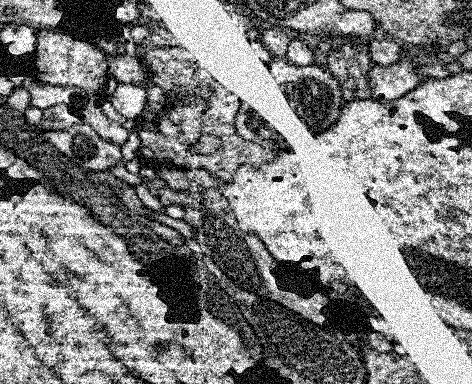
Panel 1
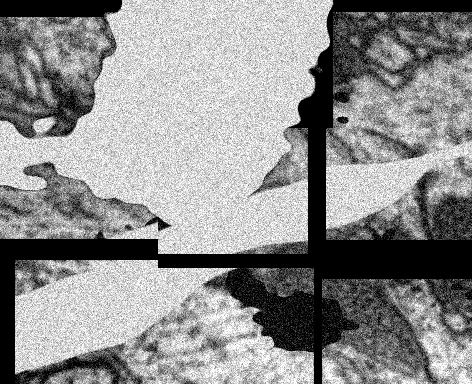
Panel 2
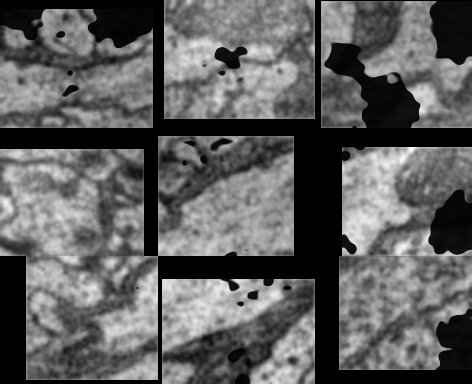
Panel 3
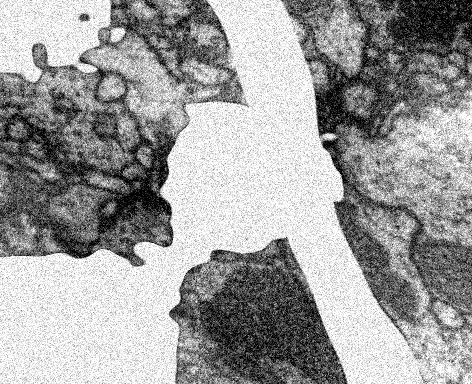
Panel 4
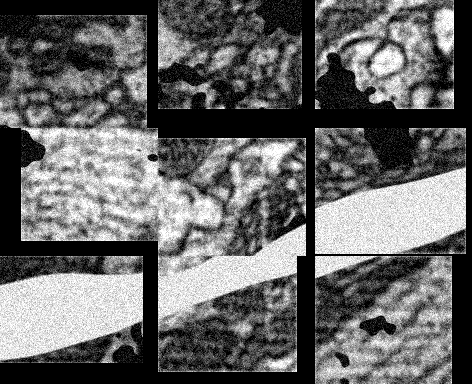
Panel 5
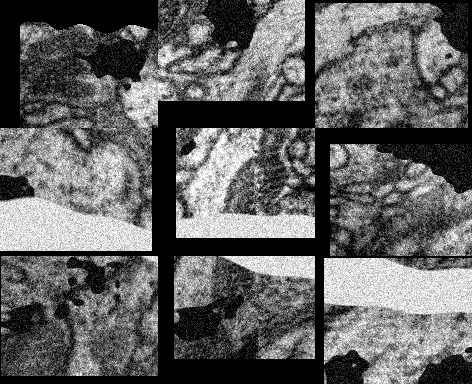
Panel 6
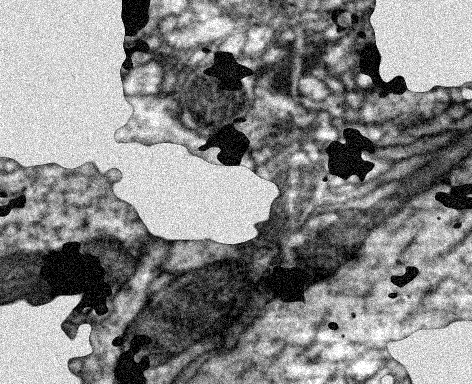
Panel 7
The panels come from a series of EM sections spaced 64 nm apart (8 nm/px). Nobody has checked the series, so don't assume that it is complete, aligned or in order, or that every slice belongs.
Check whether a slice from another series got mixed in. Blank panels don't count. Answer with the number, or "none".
3

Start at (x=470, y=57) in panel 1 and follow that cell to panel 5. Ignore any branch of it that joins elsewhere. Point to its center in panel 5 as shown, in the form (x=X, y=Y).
(x=37, y=116)

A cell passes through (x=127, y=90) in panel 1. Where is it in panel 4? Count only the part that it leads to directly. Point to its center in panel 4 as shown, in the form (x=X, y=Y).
(x=111, y=89)

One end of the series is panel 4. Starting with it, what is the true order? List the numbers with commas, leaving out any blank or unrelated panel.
4, 6, 2, 5, 7, 1

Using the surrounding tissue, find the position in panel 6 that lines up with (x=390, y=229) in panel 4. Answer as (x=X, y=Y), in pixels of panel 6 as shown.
(x=83, y=310)

